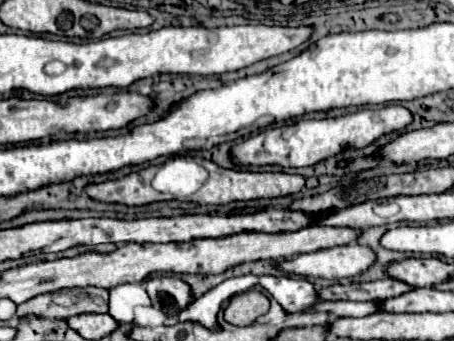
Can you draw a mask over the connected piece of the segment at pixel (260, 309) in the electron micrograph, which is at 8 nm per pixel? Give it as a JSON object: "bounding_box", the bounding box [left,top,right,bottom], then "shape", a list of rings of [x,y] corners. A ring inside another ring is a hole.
{"bounding_box":[225,291,269,325],"shape":[[[247,291],[231,299],[229,307],[225,309],[225,321],[231,325],[251,325],[259,315],[269,311],[269,299],[263,293]]]}

